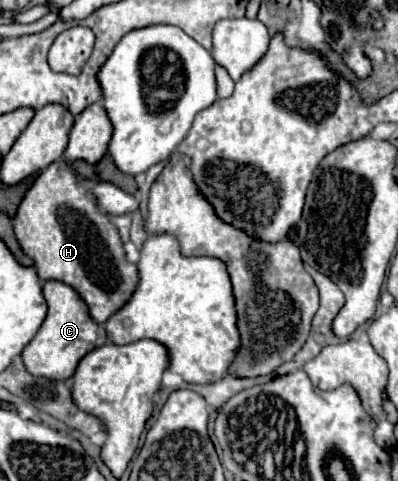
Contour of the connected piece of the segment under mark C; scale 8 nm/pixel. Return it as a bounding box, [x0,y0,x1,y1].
[22,281,108,379]

